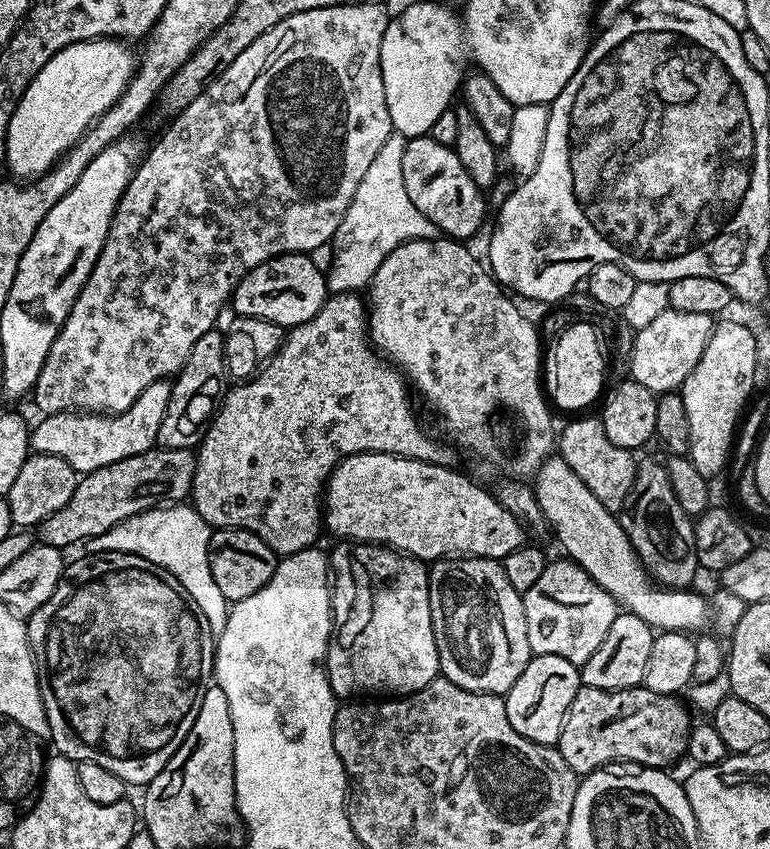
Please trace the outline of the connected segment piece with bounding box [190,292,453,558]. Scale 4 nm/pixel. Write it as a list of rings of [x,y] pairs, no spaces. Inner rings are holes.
[[[338,292],[329,295],[324,301],[322,310],[310,318],[310,322],[302,322],[298,327],[291,329],[285,335],[280,349],[272,355],[271,360],[252,377],[237,383],[236,388],[229,387],[226,395],[219,401],[218,411],[214,419],[207,425],[204,438],[198,445],[196,452],[196,469],[194,470],[194,482],[190,493],[191,507],[213,529],[217,528],[246,528],[253,532],[270,550],[274,550],[277,557],[283,558],[294,554],[298,550],[306,550],[317,543],[316,540],[322,533],[322,497],[328,483],[328,477],[336,469],[336,465],[346,456],[362,454],[363,452],[381,452],[382,454],[394,454],[405,456],[411,460],[427,460],[434,464],[447,465],[452,456],[451,447],[443,448],[435,444],[426,433],[420,429],[416,416],[412,413],[412,400],[408,397],[409,385],[402,375],[399,367],[393,366],[383,355],[378,354],[377,349],[370,343],[368,335],[368,313],[366,304],[357,293]]]

